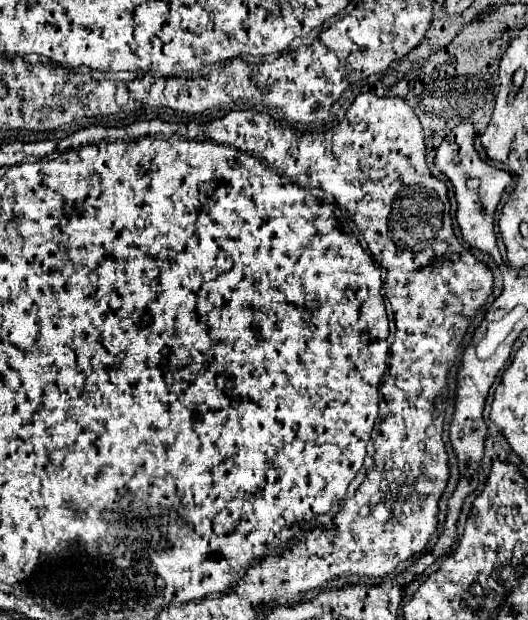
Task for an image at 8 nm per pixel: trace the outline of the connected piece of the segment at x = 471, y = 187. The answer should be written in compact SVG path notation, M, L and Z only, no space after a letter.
M459 124L451 130L451 134L445 136L441 146L437 148L435 166L447 176L447 180L455 188L457 198L457 222L461 226L463 240L477 248L477 246L497 246L495 242L495 230L493 230L493 216L497 210L497 204L505 192L505 188L511 184L511 174L499 168L491 168L477 152L473 142L475 130L471 124Z

